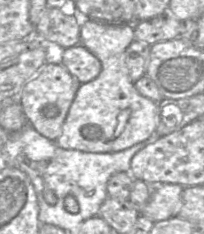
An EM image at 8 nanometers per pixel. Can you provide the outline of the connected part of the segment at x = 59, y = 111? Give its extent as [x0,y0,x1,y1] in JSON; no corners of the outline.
[17,60,81,141]

